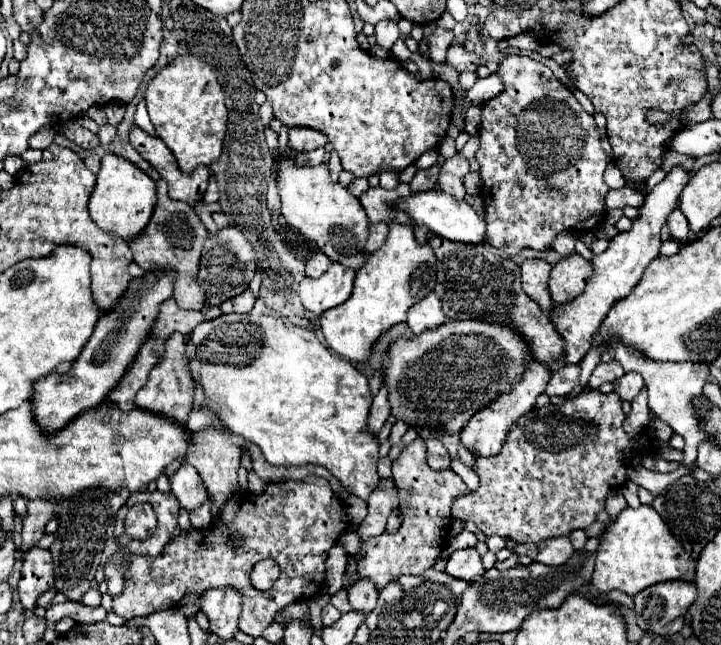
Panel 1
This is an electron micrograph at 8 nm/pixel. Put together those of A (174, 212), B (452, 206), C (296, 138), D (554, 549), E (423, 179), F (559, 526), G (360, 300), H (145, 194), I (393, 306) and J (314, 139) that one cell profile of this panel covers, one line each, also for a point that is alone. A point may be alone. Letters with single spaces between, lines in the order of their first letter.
A
B
C J
D
E
F
G I
H

